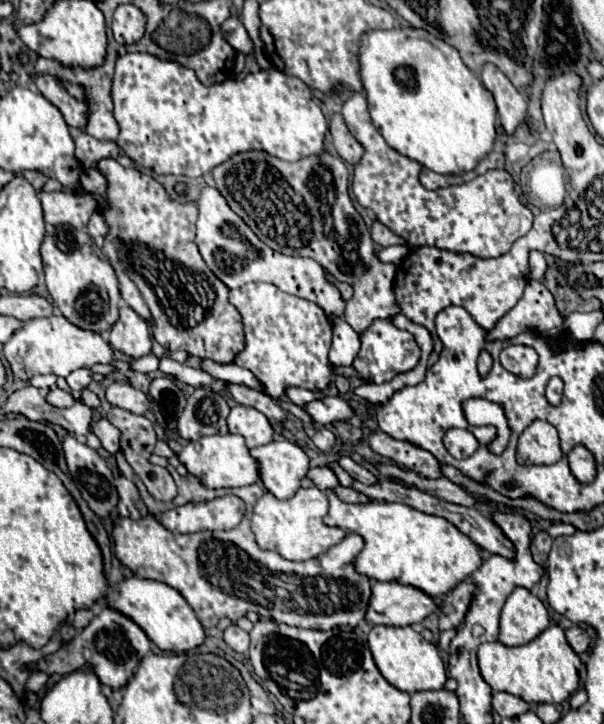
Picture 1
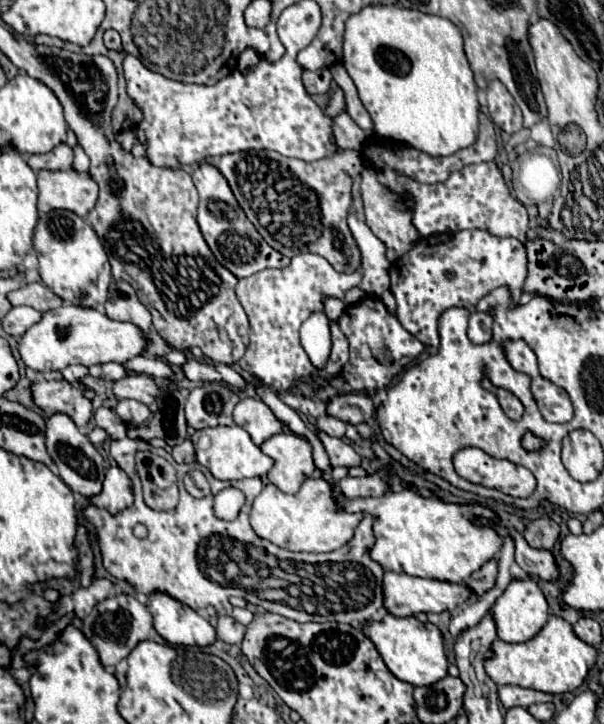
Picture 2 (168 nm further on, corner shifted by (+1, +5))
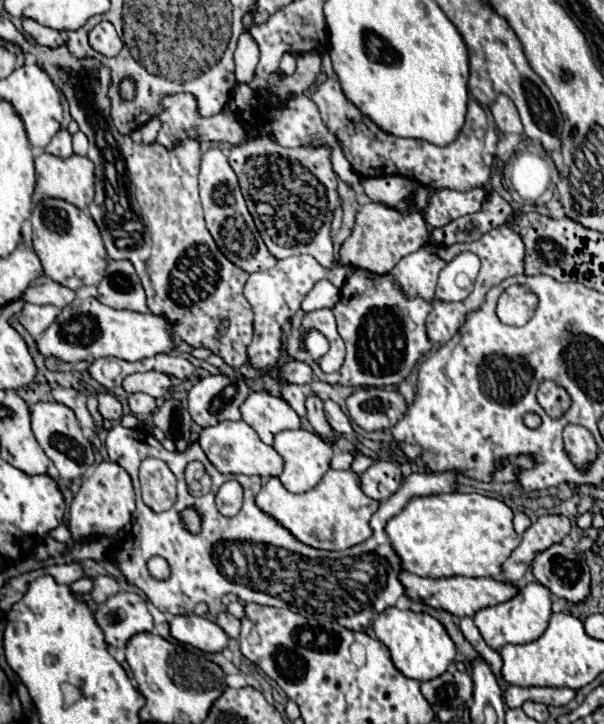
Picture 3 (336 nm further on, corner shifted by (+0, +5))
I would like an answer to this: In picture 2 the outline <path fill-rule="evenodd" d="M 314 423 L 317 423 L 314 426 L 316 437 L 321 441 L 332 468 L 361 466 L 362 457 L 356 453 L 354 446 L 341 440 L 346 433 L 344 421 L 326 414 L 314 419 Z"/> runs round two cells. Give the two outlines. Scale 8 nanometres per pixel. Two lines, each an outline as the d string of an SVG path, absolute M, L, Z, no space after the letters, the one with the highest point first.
M321 415L321 417L314 419L315 431L323 431L326 435L331 435L331 437L342 438L345 435L346 424L341 419L333 417L332 415Z
M316 431L316 437L321 441L332 468L361 466L362 457L356 453L353 445L344 443L341 438L326 435L323 431Z

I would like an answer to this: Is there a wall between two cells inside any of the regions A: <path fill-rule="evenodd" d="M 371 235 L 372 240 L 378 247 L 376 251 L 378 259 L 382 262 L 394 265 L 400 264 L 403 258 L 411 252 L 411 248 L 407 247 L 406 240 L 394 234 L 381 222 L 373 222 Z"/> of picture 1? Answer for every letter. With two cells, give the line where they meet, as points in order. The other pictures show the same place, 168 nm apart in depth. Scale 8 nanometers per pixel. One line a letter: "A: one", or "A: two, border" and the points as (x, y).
A: two, border (406, 245), (394, 244), (378, 248)

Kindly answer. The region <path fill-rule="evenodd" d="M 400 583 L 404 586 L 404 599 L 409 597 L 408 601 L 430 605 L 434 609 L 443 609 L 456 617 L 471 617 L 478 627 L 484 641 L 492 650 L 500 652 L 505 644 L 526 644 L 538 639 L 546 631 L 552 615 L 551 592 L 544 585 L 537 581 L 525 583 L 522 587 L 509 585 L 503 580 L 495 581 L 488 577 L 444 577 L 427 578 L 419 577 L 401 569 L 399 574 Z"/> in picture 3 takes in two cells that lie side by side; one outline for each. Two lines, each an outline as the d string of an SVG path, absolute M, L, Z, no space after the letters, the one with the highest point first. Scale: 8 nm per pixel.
M401 569L399 574L400 583L404 586L405 594L404 599L409 597L408 601L423 603L424 605L430 605L434 609L443 609L456 617L471 617L491 605L498 603L504 603L508 599L516 595L519 588L509 585L503 582L503 580L495 581L495 579L488 577L444 577L444 578L427 578L419 577Z
M534 581L525 583L508 601L480 609L473 615L473 621L485 643L500 652L505 644L526 644L538 639L546 631L552 612L551 592Z

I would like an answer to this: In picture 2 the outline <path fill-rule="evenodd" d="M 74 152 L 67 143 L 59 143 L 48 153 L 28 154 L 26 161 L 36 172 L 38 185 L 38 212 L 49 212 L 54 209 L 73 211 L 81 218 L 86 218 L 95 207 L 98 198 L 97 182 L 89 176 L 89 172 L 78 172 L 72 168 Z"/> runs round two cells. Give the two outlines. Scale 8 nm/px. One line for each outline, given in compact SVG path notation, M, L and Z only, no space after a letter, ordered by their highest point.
M59 143L48 153L28 154L26 161L34 172L41 170L66 171L72 168L74 152L67 143Z
M75 168L66 171L41 170L36 172L36 183L39 213L64 209L86 218L97 203L99 189L89 172L78 172Z

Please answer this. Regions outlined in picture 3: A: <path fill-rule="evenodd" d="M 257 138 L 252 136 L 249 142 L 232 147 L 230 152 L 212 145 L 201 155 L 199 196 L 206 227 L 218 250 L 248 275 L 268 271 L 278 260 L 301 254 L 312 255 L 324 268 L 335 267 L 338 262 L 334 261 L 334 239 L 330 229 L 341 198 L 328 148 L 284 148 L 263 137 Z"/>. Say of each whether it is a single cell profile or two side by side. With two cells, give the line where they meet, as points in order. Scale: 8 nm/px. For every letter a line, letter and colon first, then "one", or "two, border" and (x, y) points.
A: two, border (226, 152), (227, 161), (238, 181), (239, 189), (255, 228), (267, 250), (277, 260)

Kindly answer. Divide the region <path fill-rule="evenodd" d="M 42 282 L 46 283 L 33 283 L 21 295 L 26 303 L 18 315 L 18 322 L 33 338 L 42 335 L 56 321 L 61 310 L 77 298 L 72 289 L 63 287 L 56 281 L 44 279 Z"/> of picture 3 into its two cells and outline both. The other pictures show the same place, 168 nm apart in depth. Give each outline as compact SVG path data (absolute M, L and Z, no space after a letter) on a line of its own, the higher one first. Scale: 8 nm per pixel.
M44 279L44 285L38 285L40 282L31 284L27 287L24 294L21 295L21 299L25 302L33 303L34 305L49 305L63 309L70 303L74 298L77 298L77 294L49 279Z
M26 302L18 315L18 322L22 328L28 331L30 336L37 338L56 321L56 317L60 313L61 309L58 307Z

